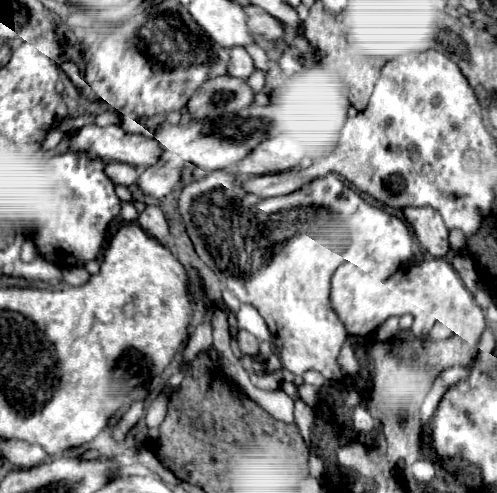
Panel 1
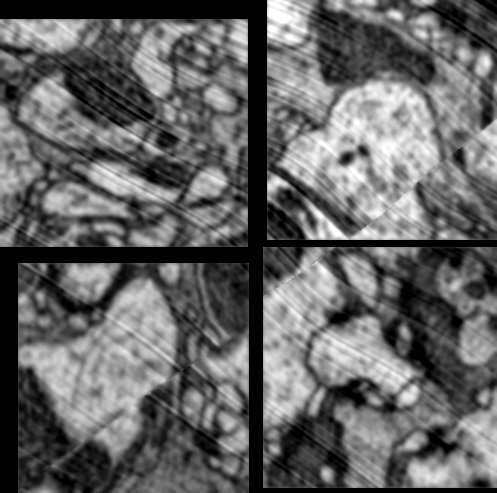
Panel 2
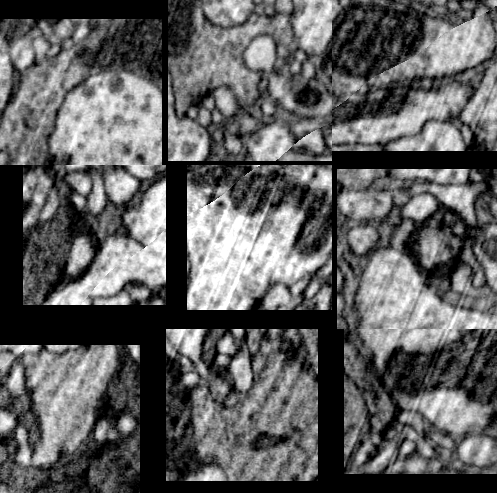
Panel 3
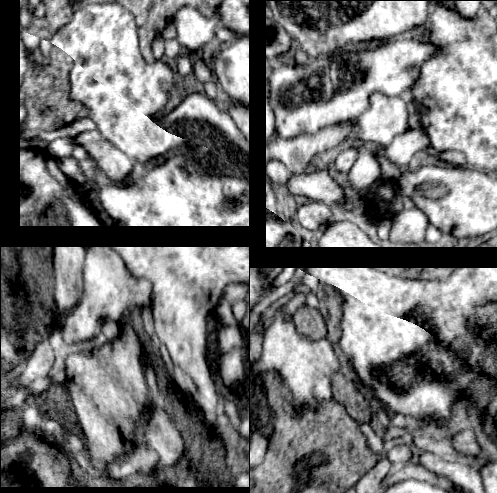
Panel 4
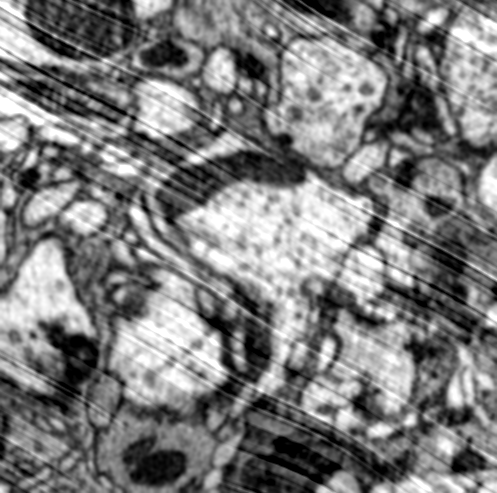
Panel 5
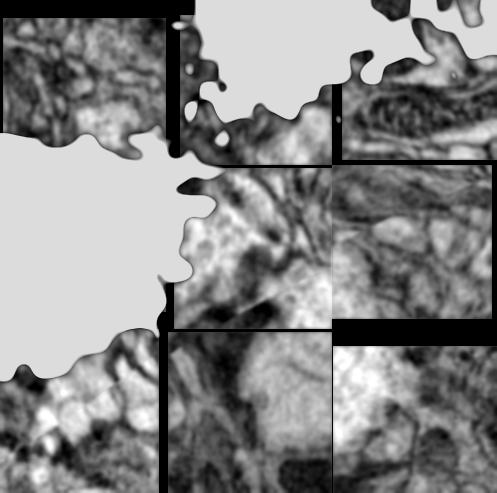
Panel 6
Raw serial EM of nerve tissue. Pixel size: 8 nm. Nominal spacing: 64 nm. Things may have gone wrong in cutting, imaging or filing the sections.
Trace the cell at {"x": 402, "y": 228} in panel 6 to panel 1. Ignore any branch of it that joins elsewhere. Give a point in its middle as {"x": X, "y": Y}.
{"x": 153, "y": 221}

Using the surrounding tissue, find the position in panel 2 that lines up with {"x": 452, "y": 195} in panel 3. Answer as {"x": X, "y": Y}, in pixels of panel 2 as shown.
{"x": 53, "y": 230}

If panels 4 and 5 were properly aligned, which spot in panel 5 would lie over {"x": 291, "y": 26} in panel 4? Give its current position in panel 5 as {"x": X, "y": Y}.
{"x": 122, "y": 51}

